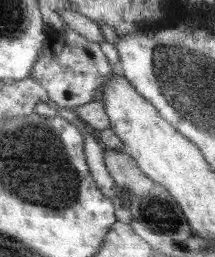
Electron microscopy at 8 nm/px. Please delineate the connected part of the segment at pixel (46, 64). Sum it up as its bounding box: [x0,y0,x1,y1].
[33,26,113,108]

